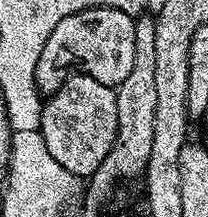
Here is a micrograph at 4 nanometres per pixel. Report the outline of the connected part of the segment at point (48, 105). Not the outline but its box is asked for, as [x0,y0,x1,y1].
[40,73,119,177]

